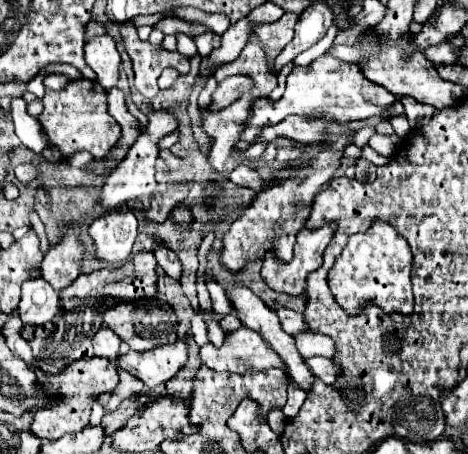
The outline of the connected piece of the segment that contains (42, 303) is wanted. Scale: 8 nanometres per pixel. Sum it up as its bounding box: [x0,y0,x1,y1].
[18,277,62,325]

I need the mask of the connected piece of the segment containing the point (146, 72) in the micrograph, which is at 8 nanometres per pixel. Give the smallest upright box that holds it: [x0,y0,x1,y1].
[122,21,190,97]

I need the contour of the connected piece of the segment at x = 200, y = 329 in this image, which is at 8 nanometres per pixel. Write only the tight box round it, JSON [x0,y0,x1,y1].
[191,315,209,347]

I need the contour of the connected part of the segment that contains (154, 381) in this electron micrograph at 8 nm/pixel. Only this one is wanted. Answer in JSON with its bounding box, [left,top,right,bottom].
[118,337,190,387]

